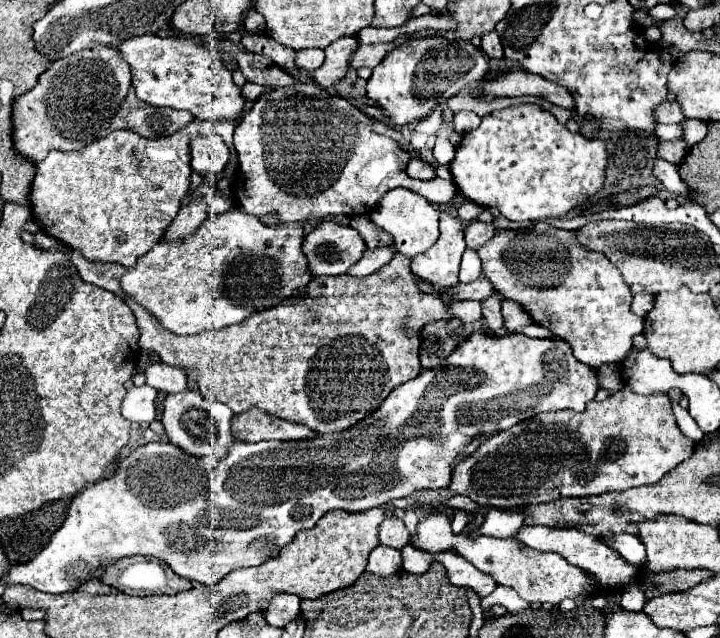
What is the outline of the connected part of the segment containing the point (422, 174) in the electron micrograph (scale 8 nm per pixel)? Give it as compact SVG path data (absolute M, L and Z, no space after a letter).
M412 158L408 162L406 172L408 172L410 178L418 178L418 180L432 180L432 178L436 178L436 168L432 164L420 160L420 158Z

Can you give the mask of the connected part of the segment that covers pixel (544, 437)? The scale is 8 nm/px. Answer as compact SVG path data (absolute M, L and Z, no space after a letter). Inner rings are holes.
M626 384L604 402L588 402L584 412L544 412L490 436L472 456L462 460L454 468L450 490L452 494L464 494L482 506L490 504L500 508L532 506L566 496L592 496L610 490L620 492L634 486L658 482L668 470L676 468L680 462L694 454L692 446L692 440L686 438L676 426L672 402L666 394L658 392L656 396L640 396Z

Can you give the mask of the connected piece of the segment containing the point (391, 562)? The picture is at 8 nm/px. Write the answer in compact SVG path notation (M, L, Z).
M376 546L368 558L368 572L378 576L390 576L396 570L402 568L402 556L400 550L394 550L390 546Z

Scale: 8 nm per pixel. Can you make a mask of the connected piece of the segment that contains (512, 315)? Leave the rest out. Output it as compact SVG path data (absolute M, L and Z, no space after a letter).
M502 300L502 316L504 316L504 328L508 332L520 332L522 326L532 322L532 318L524 312L520 304L508 300Z

